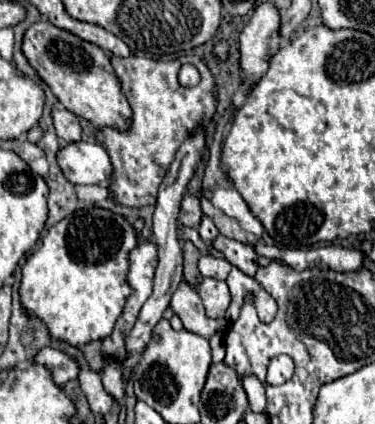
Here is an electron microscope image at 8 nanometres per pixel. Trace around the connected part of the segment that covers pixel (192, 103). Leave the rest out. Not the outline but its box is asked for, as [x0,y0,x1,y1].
[97,56,215,206]

